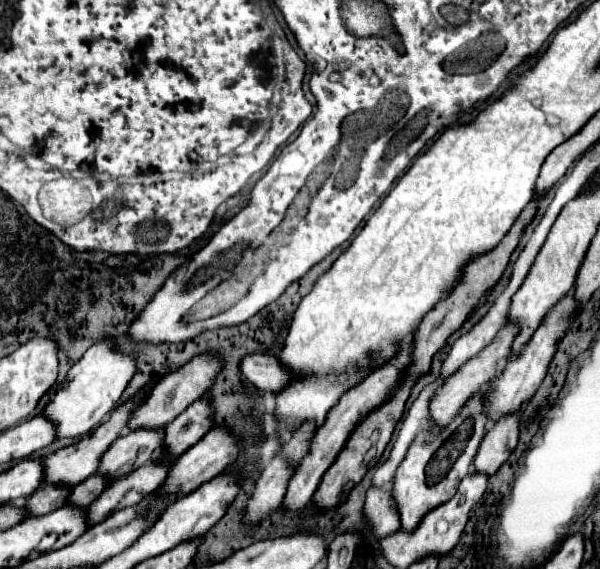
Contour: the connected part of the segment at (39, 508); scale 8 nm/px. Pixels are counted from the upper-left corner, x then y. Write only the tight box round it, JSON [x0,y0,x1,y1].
[26,485,72,515]

